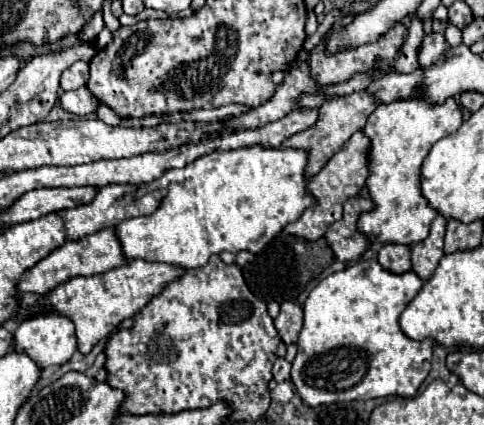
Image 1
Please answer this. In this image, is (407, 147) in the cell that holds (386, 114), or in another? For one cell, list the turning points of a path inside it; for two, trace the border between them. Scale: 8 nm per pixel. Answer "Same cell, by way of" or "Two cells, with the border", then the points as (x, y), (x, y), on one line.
Same cell, by way of (386, 139)

